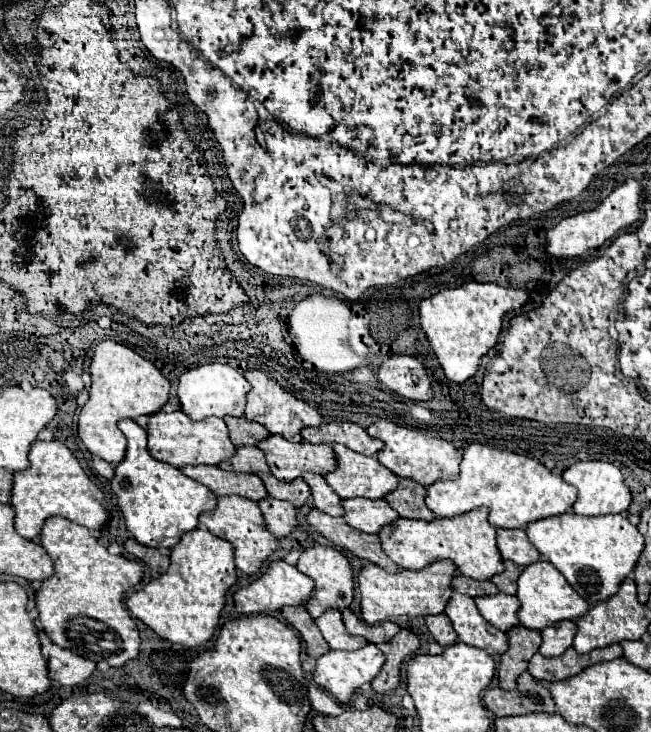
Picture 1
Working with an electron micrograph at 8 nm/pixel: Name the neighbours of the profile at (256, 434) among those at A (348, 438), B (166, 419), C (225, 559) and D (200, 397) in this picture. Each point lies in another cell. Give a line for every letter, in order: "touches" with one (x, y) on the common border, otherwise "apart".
A: apart
B: touches (228, 433)
C: apart
D: touches (234, 416)

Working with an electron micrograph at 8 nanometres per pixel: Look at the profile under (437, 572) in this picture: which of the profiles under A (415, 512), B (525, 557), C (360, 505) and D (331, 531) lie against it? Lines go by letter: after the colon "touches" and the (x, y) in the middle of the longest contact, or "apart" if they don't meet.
A: apart
B: apart
C: apart
D: touches (383, 568)

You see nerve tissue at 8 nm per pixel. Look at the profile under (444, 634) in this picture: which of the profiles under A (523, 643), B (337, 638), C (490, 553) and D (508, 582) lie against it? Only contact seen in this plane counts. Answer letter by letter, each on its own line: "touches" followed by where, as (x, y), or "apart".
A: apart
B: apart
C: apart
D: apart

